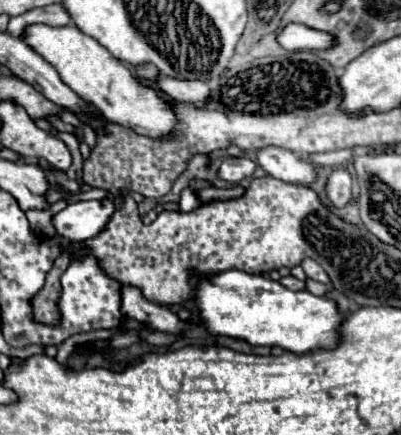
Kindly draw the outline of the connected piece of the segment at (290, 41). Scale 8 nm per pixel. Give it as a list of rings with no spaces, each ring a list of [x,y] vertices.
[[[287,23],[277,31],[277,43],[287,51],[321,51],[333,47],[337,41],[327,31],[303,23]]]

